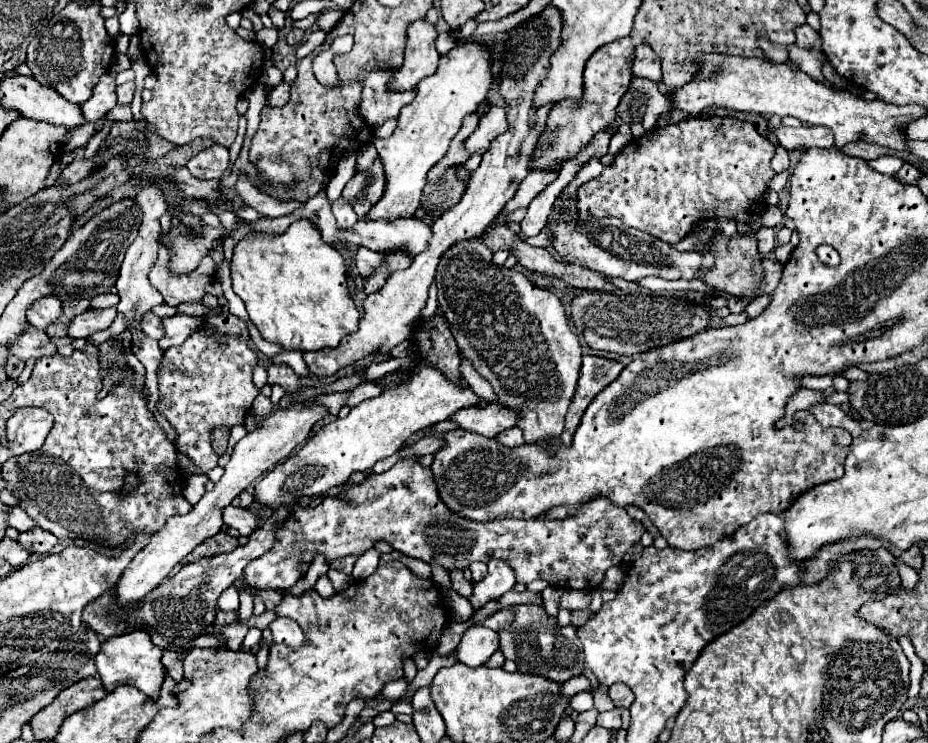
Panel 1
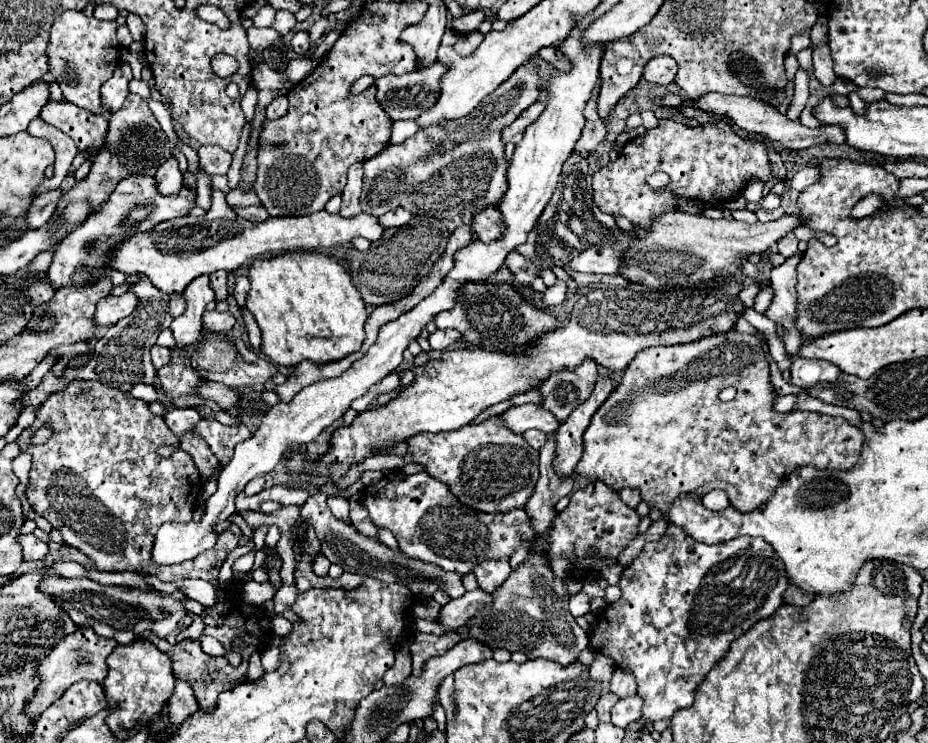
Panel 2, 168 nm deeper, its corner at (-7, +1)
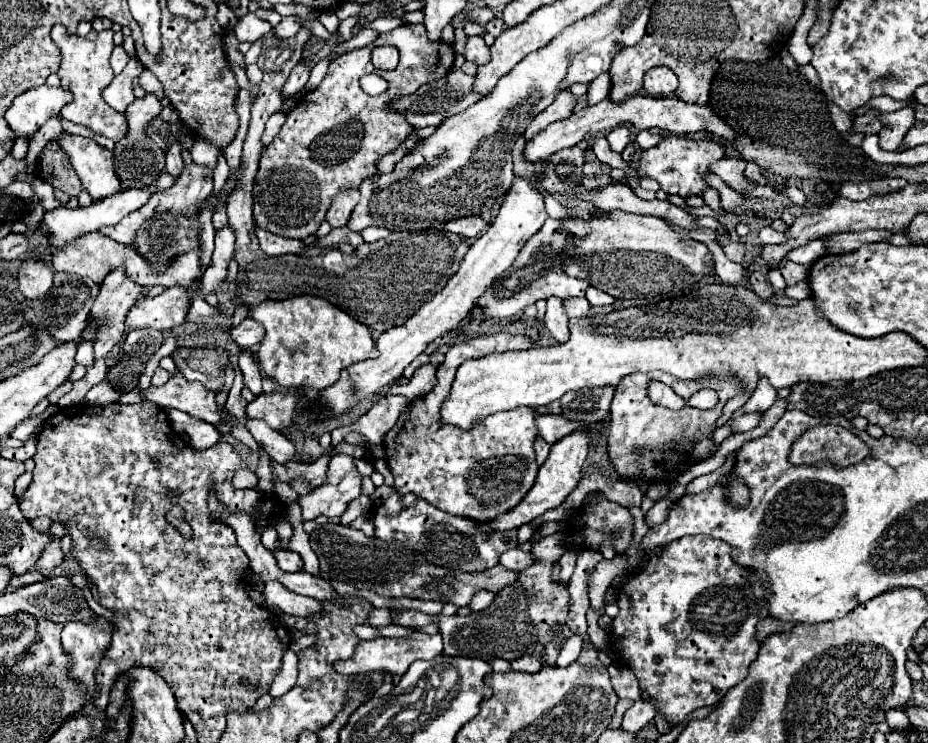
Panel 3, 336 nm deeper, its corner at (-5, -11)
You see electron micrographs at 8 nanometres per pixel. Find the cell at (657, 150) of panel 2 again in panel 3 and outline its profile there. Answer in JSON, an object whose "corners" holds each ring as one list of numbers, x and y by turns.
{"corners":[[667,134,659,146,649,148,641,154,637,172,639,172,639,176,649,176,649,178,657,180,667,194,677,194,681,198,687,198,693,194,699,196,703,190,709,188,703,180,703,174,709,172,707,166,711,162,721,160,721,158,723,158,723,148,717,142,689,140,689,138,677,138,673,134]]}

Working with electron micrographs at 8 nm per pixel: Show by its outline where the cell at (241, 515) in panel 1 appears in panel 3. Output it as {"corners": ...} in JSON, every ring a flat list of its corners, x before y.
{"corners":[[335,454,329,462,327,482,301,498,303,520,313,520,319,514,327,518,341,516,349,502,361,496,361,474,347,454]]}

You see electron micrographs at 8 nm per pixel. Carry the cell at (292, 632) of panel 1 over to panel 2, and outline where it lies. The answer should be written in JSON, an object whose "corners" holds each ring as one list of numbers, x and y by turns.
{"corners":[[275,616,275,618,271,620,271,630,281,638,287,636,287,634,291,632,291,628,293,628,293,624,291,624,289,620,281,618,281,616]]}

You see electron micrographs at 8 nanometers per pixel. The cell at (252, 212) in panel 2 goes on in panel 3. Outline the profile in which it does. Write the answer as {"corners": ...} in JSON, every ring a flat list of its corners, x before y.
{"corners":[[261,228,255,230,257,232,257,238,259,238,259,244,261,244,261,250,267,254,267,256,277,256,277,254,299,254,305,250,305,244,301,240,291,240,291,238,279,238,275,234,269,234]]}

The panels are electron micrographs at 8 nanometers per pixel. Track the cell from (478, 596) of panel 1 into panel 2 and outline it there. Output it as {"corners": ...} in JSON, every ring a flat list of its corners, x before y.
{"corners":[[477,588,473,592,465,592,461,598,457,600,449,600,441,614,439,614,439,622,445,626,445,628,457,628,457,626,463,626,469,618,475,616,477,610,485,608,493,604,493,594]]}

